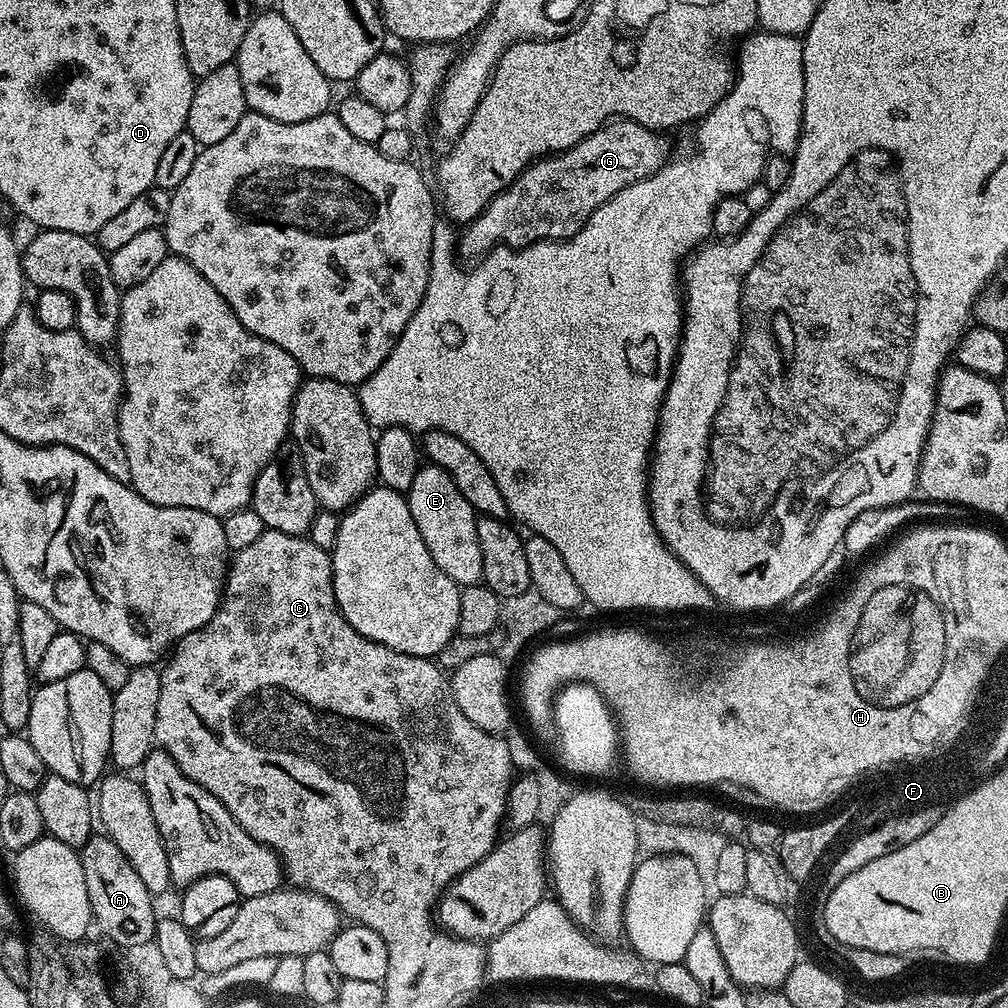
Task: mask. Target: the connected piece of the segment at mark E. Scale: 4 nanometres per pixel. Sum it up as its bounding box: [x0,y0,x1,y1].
[406,463,484,586]

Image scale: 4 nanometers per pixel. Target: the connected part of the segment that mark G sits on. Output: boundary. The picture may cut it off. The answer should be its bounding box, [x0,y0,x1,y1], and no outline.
[459,118,670,258]

